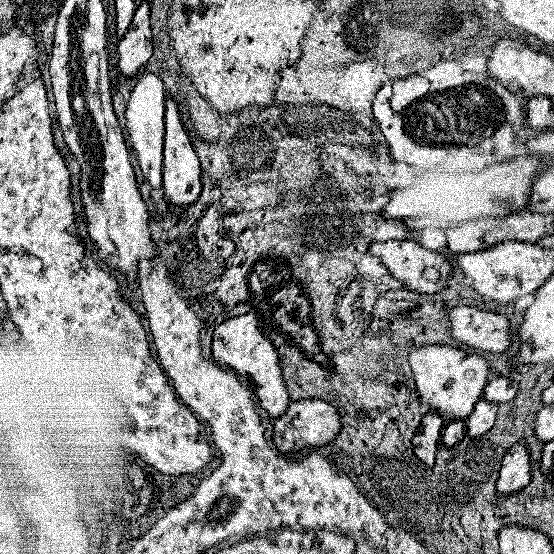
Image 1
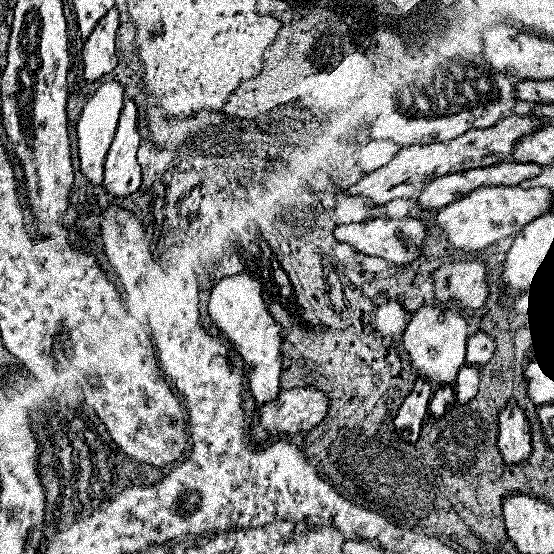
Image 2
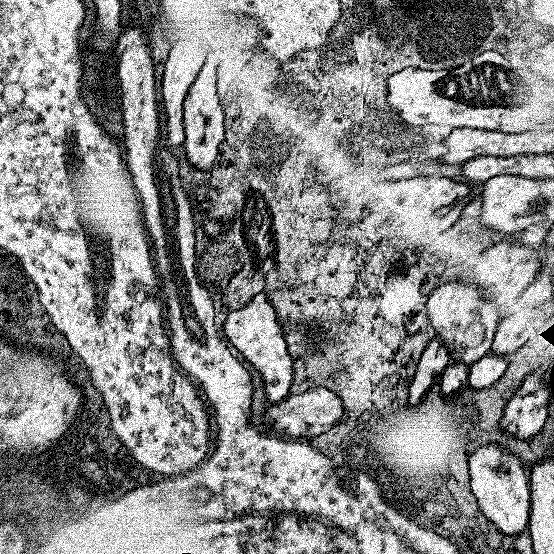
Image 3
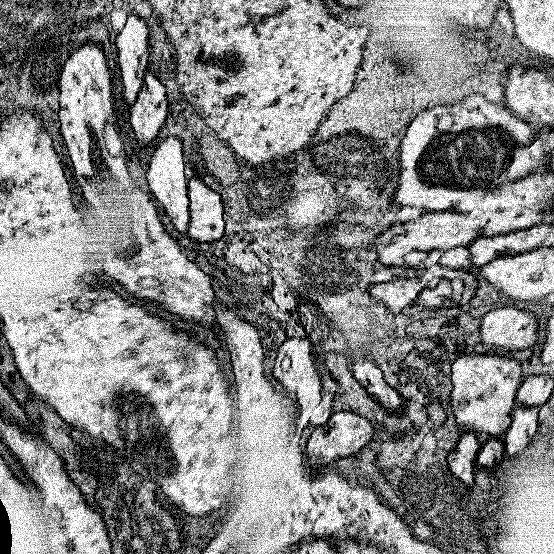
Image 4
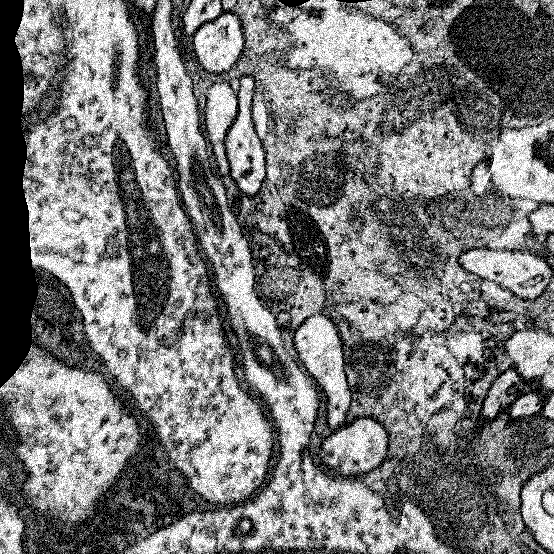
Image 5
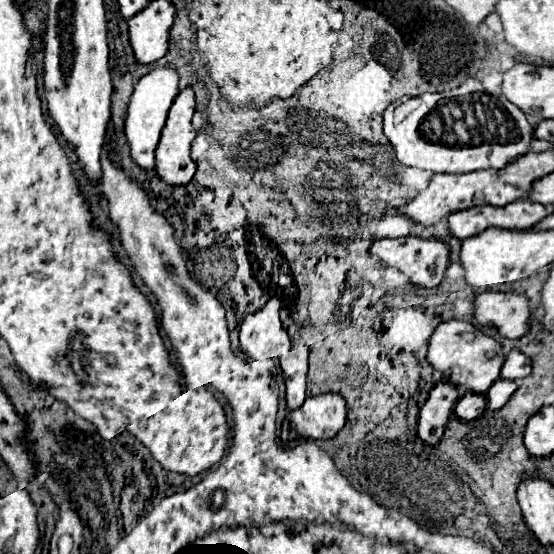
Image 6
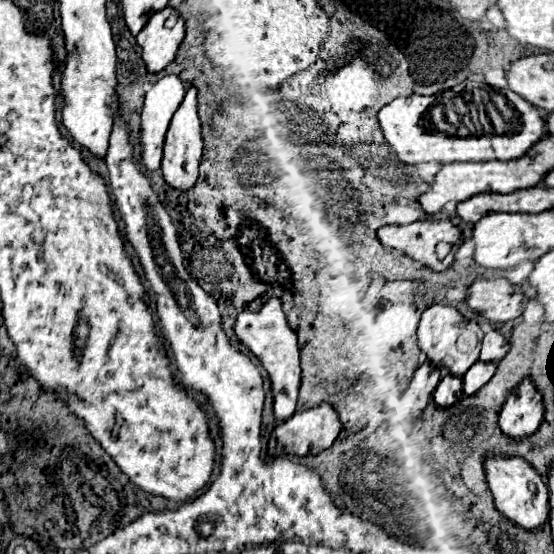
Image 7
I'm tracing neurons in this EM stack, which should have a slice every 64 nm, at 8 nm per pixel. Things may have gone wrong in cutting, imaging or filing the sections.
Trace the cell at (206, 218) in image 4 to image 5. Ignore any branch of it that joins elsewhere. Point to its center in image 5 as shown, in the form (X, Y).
(245, 153)

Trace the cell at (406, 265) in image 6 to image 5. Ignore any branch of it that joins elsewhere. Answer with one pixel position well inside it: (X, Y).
(510, 269)

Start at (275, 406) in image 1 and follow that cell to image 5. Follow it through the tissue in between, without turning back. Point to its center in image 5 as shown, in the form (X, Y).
(317, 342)

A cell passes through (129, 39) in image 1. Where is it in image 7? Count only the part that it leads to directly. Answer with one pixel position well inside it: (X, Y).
(160, 45)

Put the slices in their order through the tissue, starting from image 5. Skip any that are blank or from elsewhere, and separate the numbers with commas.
5, 3, 7, 6, 2, 1, 4

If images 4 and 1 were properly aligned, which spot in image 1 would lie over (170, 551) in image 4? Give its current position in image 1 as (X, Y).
(145, 503)

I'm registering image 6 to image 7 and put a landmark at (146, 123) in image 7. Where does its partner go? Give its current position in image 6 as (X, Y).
(141, 111)

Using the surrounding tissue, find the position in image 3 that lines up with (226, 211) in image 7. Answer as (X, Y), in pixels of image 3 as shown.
(237, 199)

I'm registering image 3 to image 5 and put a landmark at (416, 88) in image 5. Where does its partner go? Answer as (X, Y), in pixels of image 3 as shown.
(343, 43)

